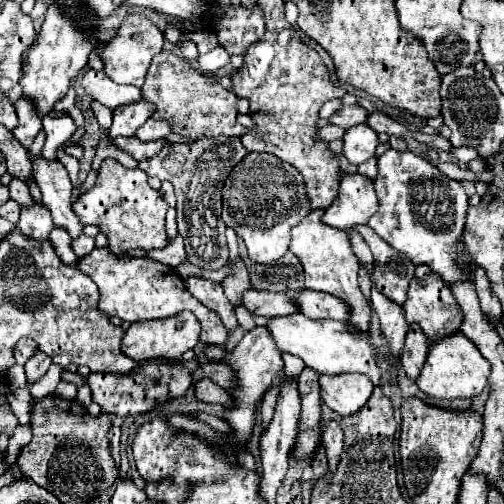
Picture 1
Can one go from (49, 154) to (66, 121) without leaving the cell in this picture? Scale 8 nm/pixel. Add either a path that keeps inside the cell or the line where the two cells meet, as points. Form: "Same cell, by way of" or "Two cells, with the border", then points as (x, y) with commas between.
Same cell, by way of (55, 138)

